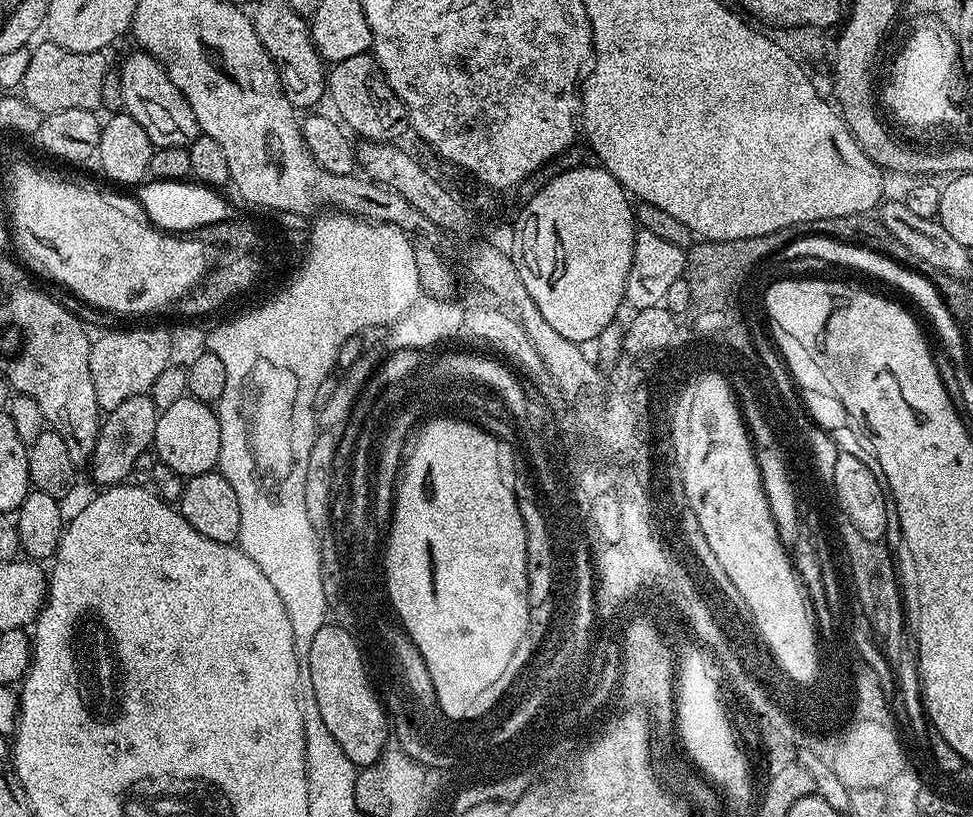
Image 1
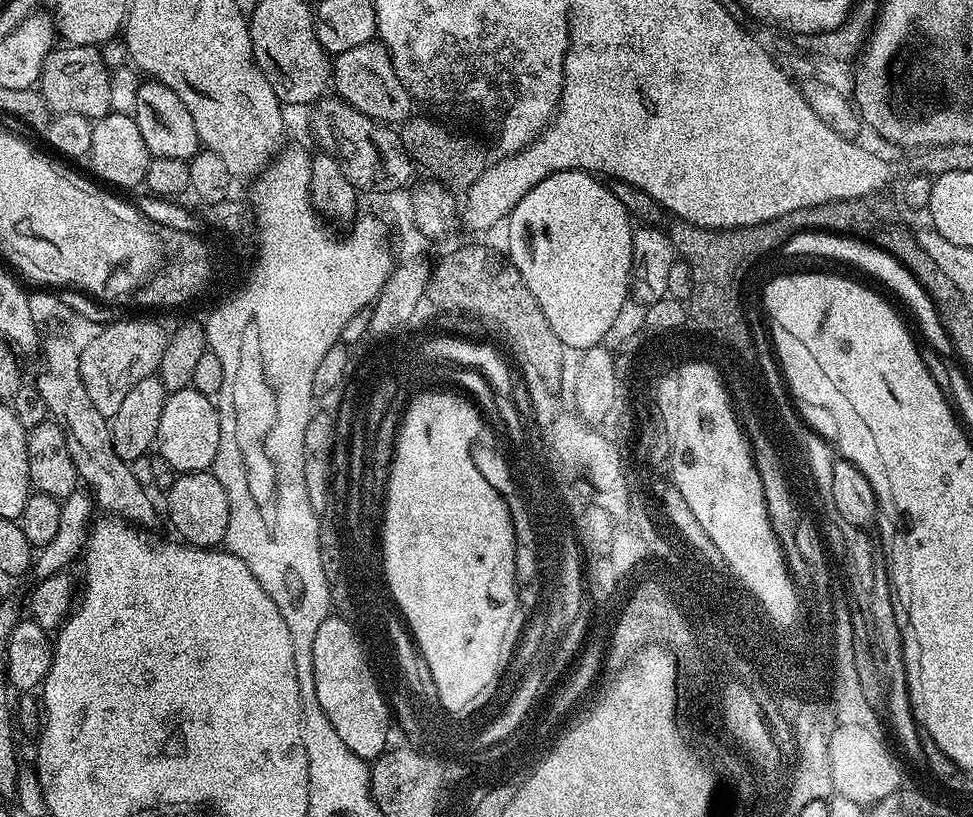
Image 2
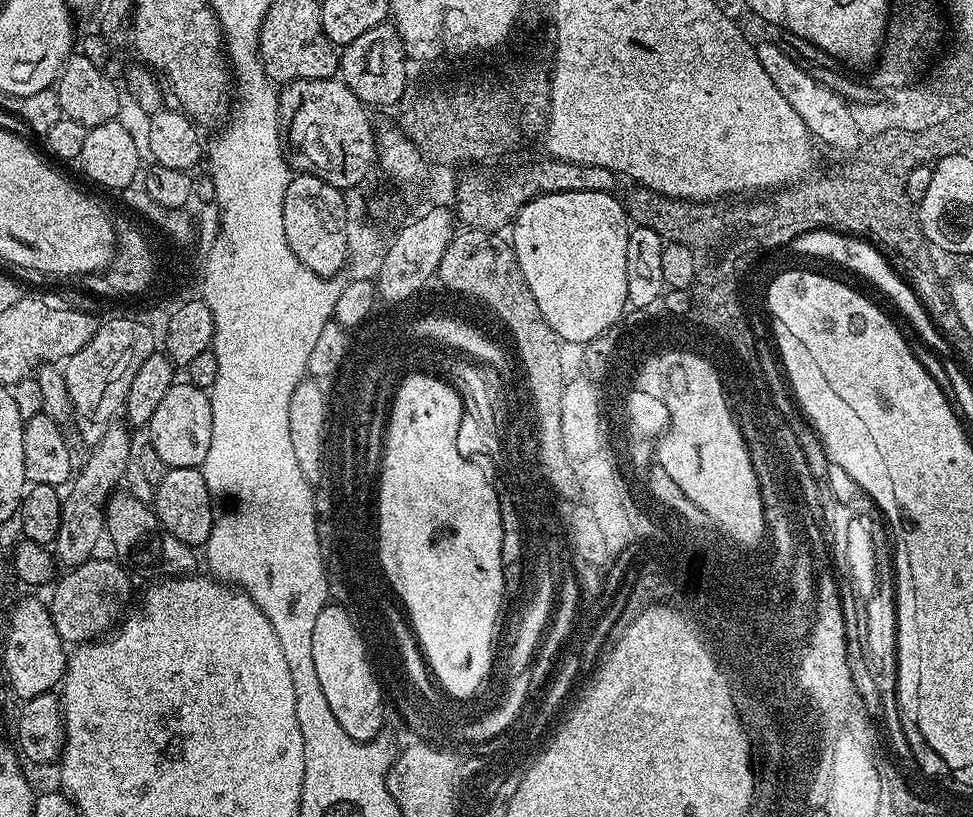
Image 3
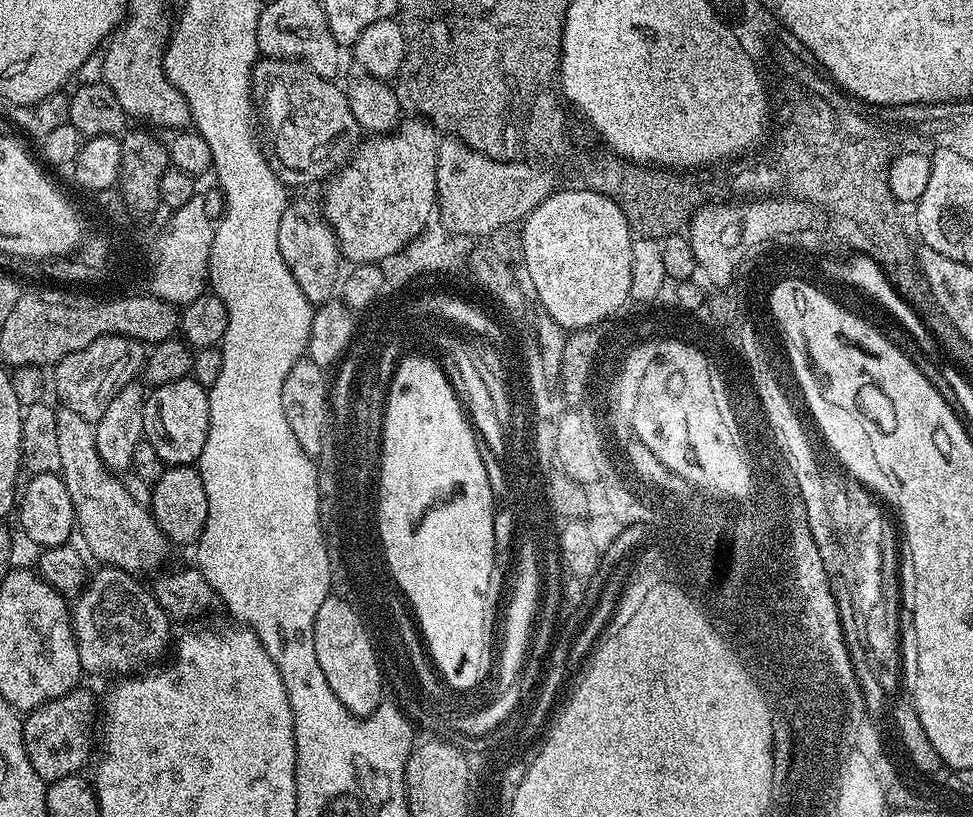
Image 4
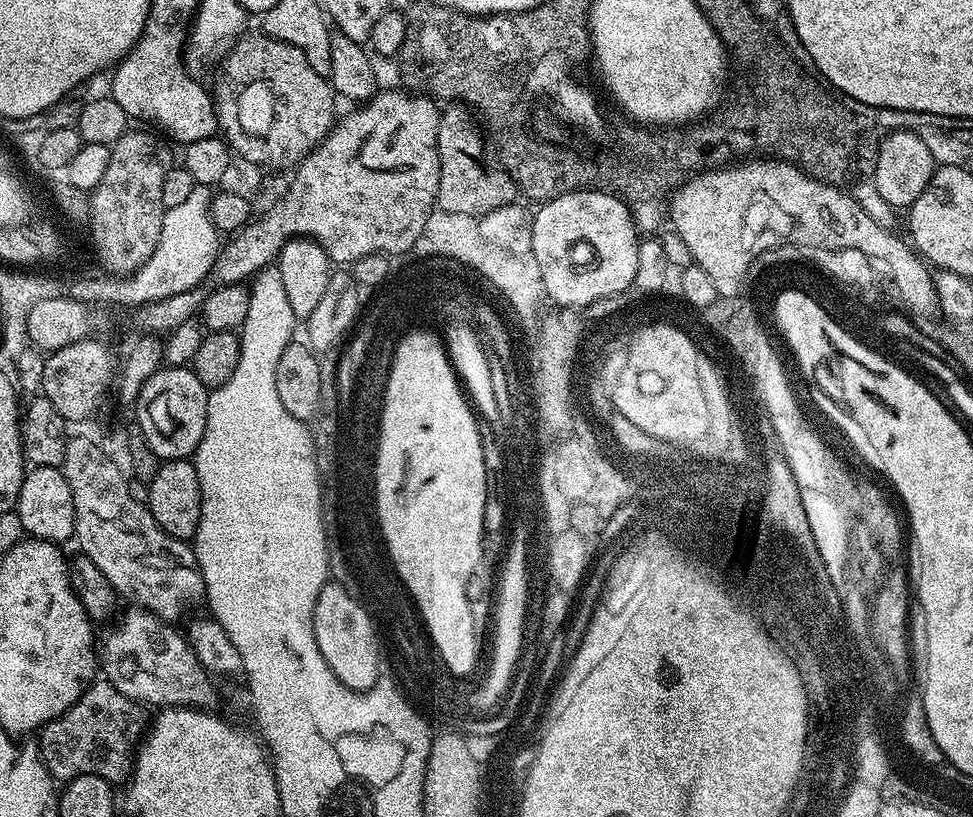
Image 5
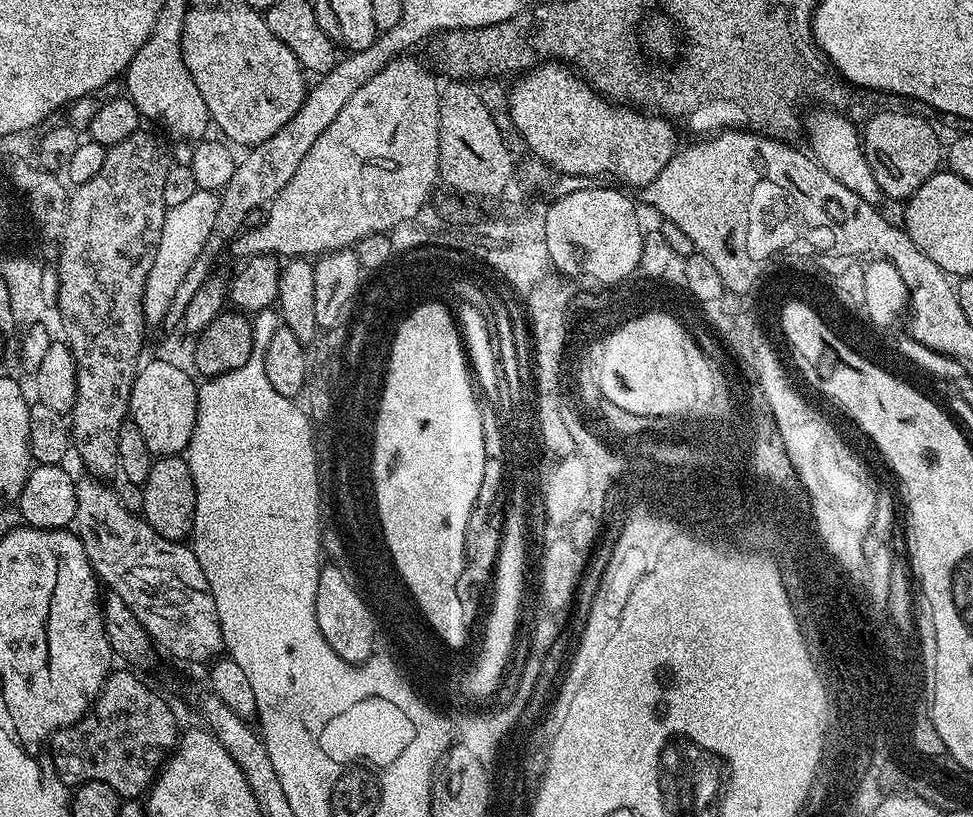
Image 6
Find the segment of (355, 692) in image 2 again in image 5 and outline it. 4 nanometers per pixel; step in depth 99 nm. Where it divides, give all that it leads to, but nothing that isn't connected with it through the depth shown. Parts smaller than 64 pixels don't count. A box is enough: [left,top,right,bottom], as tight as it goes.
[312,583,376,686]

